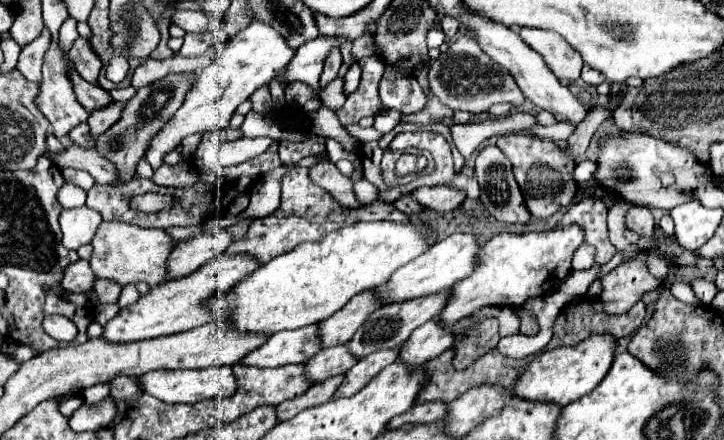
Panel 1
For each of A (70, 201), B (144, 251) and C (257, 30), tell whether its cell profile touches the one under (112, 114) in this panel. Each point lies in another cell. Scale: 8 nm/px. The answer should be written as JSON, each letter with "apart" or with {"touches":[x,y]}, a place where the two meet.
{"A":"apart","B":"apart","C":"apart"}

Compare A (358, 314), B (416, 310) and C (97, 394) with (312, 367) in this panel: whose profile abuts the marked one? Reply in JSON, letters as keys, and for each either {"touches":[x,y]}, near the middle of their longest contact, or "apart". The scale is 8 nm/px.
{"A":{"touches":[333,346]},"B":{"touches":[350,352]},"C":"apart"}

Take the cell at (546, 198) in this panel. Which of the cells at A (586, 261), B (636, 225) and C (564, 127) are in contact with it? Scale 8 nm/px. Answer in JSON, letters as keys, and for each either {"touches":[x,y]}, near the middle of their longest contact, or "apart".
{"A":"apart","B":"apart","C":{"touches":[542,138]}}

